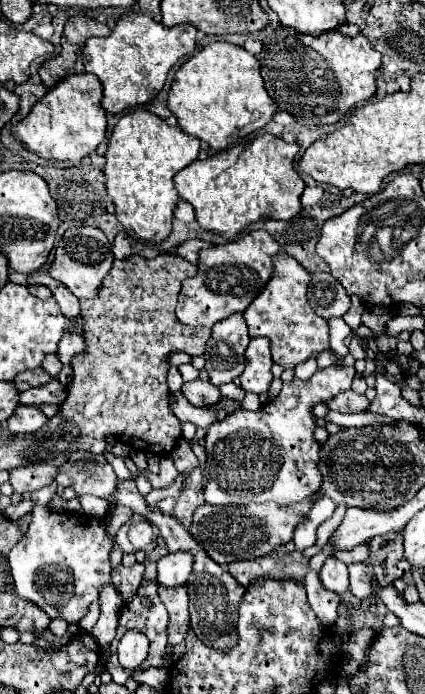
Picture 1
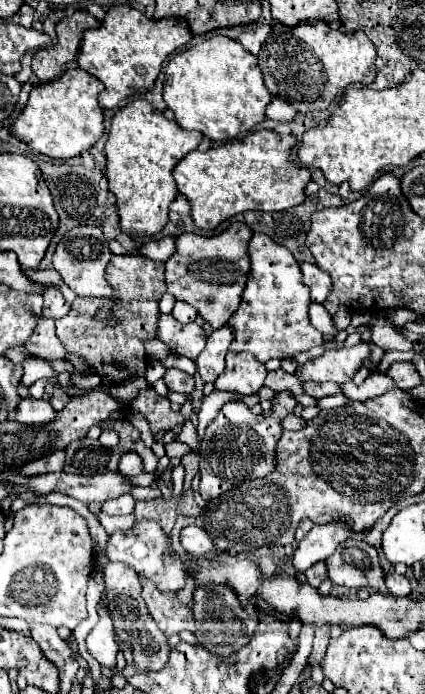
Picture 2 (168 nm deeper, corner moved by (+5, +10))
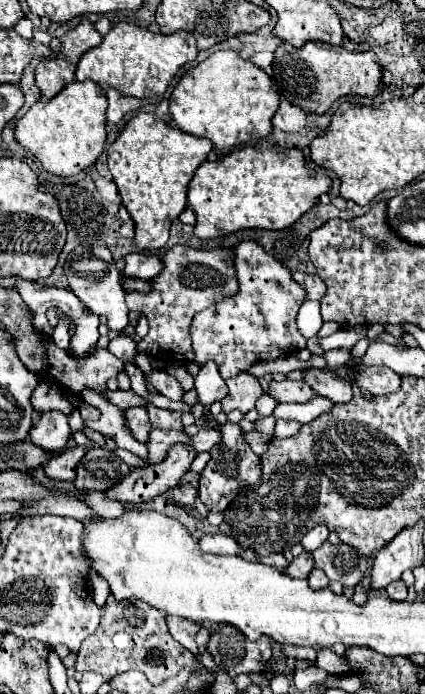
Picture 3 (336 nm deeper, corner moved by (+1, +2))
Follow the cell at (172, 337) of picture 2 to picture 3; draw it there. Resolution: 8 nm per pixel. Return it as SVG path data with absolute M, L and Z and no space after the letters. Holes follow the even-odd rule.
M173 246L167 250L167 254L161 258L163 270L159 276L151 280L151 290L145 292L127 292L125 300L129 310L139 310L149 321L149 332L145 338L137 343L137 352L145 352L149 356L168 357L179 354L179 362L193 362L193 348L191 348L191 337L189 327L193 316L203 310L205 306L213 306L221 302L223 298L237 294L237 278L233 268L233 252L227 248L213 248L213 250L197 250L189 246Z

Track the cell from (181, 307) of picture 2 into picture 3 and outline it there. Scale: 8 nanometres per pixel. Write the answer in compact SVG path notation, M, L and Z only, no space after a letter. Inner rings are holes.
M245 240L235 246L233 254L239 294L235 298L225 298L225 302L219 302L217 306L201 310L191 324L195 364L203 366L213 360L225 380L257 362L275 360L303 350L307 342L295 324L305 290L291 278L291 272L261 250L261 246L253 240Z

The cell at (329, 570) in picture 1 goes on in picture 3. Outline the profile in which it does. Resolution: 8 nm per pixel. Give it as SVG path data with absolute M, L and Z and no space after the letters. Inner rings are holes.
M315 568L315 570L309 572L307 582L309 582L309 586L311 586L313 590L321 590L321 588L325 588L325 586L329 584L329 578L325 576L323 570L317 570L317 568Z

